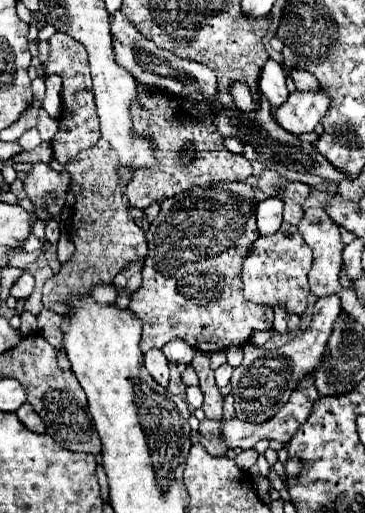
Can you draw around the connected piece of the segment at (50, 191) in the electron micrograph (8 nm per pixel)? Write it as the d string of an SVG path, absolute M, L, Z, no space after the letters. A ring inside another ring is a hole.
M35 163L33 171L23 181L23 189L27 193L27 199L49 213L49 219L45 223L45 235L49 243L57 243L59 239L59 213L65 205L65 193L69 189L71 177L67 173L57 173L45 163Z

